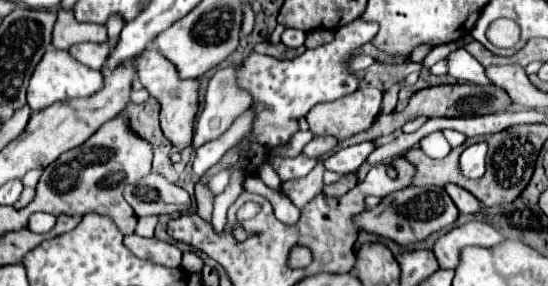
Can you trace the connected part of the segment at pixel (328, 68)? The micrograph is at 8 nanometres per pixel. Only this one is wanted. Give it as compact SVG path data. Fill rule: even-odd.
M358 18L346 28L338 28L336 38L330 44L324 44L314 50L306 50L302 56L296 56L292 60L276 60L272 56L262 56L252 52L240 64L238 84L254 96L256 120L250 132L252 134L250 150L248 154L242 154L236 168L240 168L244 174L256 174L260 164L270 162L276 168L282 182L306 176L316 166L316 160L310 160L304 154L296 158L276 158L270 156L270 150L280 144L286 144L288 138L298 132L298 118L305 117L317 103L348 96L358 88L356 76L346 72L342 68L342 62L350 58L350 54L354 54L358 46L372 40L378 34L378 30L380 30L378 24ZM264 144L266 144L266 158L264 158Z

